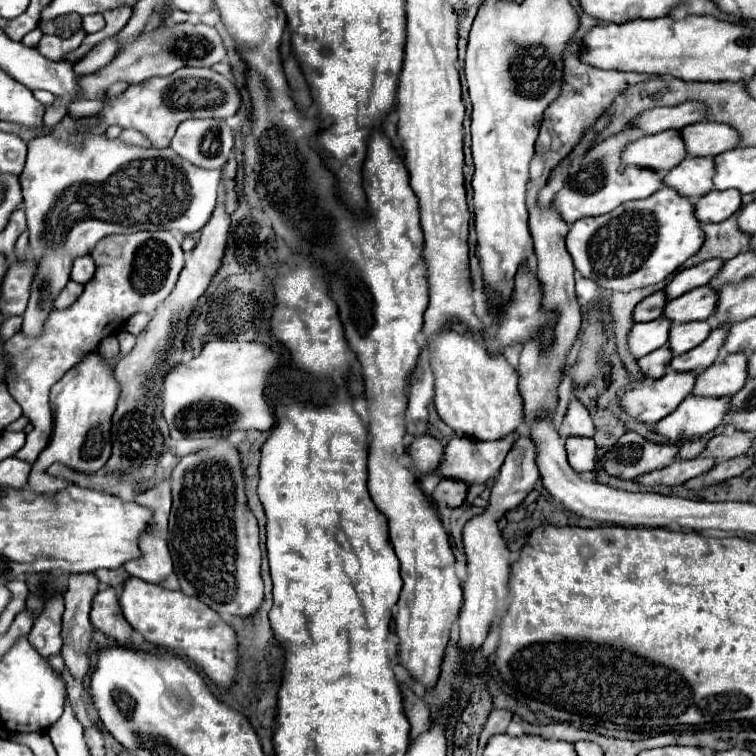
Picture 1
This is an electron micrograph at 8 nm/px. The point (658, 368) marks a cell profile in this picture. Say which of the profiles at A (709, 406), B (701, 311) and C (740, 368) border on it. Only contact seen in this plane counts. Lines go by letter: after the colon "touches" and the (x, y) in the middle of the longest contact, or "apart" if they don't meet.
A: apart
B: apart
C: apart

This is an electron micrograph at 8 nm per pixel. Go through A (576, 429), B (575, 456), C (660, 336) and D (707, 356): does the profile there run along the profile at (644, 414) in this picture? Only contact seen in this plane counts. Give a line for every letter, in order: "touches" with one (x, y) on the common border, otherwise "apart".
A: apart
B: apart
C: apart
D: touches (684, 371)

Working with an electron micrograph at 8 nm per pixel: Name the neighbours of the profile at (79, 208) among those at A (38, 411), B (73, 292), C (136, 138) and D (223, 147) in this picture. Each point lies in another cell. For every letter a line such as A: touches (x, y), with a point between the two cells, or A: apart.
A: touches (119, 234)
B: touches (59, 294)
C: touches (133, 144)
D: touches (191, 162)

